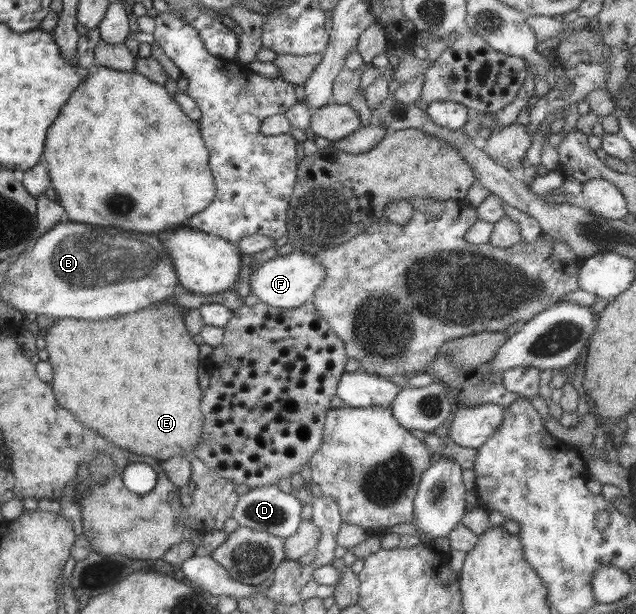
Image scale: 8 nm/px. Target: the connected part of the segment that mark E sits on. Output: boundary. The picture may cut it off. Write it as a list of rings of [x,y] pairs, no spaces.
[[[159,305],[158,307],[148,306],[129,315],[122,315],[120,318],[112,317],[95,321],[81,321],[74,318],[61,318],[49,326],[46,337],[46,352],[48,364],[52,367],[53,377],[50,380],[54,398],[59,407],[70,411],[80,424],[106,438],[110,444],[118,448],[126,449],[134,454],[140,454],[155,458],[158,461],[166,460],[170,456],[190,457],[203,424],[203,416],[199,409],[201,391],[198,388],[198,347],[194,344],[191,334],[184,326],[181,308],[177,305]]]

